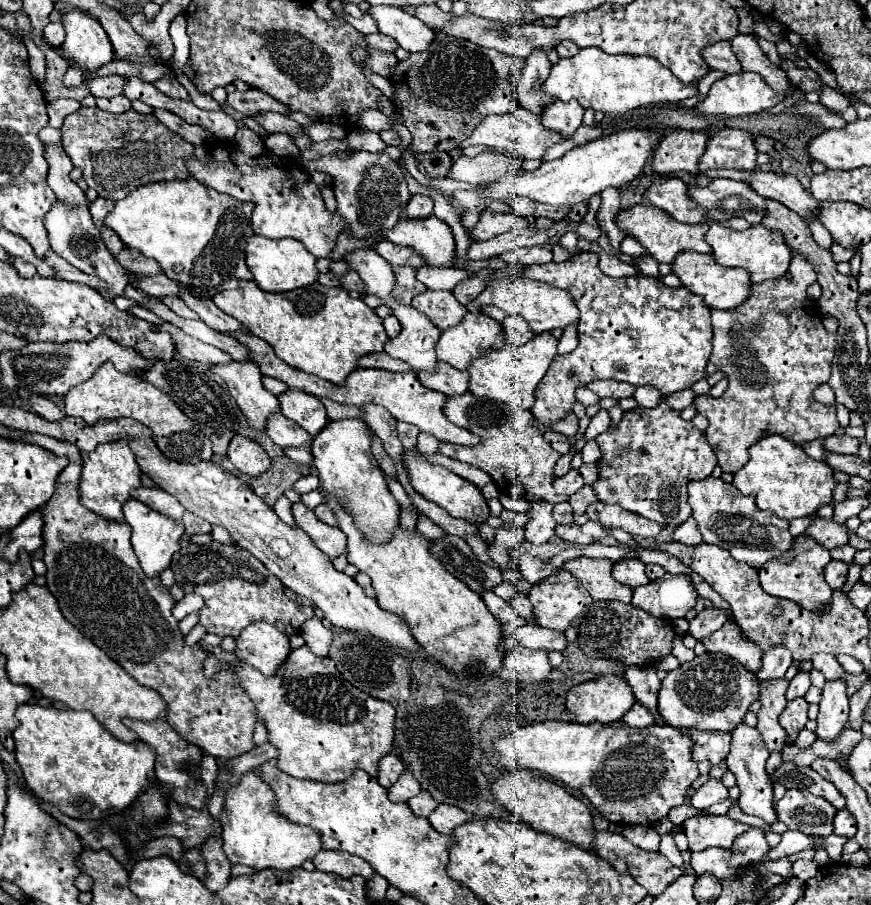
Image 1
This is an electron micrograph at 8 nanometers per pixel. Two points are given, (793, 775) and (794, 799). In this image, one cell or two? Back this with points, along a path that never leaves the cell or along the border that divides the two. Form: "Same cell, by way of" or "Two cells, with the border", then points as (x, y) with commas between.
Two cells, with the border (787, 790), (801, 789), (809, 791), (816, 795), (816, 797), (822, 797), (822, 799), (829, 801), (829, 804), (834, 805), (837, 810)

